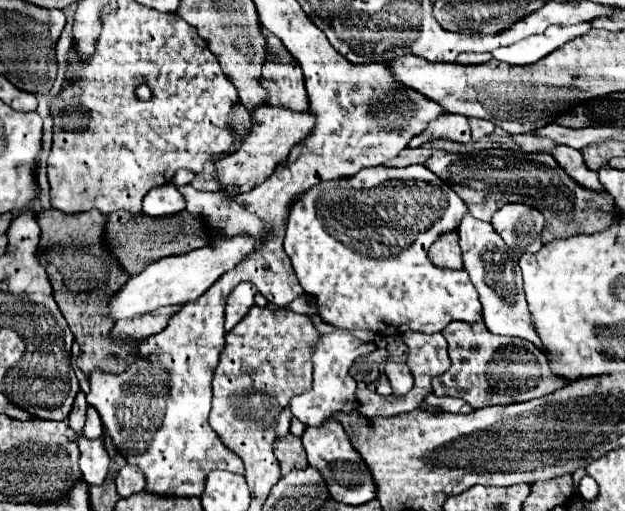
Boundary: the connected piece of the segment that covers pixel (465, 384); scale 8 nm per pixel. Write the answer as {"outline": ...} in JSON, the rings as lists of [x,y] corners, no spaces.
{"outline":[[[452,322],[448,324],[448,328],[444,328],[444,336],[448,336],[448,354],[452,366],[444,376],[432,380],[432,388],[436,396],[462,398],[472,408],[484,408],[494,404],[516,404],[532,398],[542,398],[564,386],[560,378],[552,376],[546,356],[534,356],[532,352],[502,350],[504,338],[492,334],[484,326],[484,322],[476,322],[476,324]]]}

